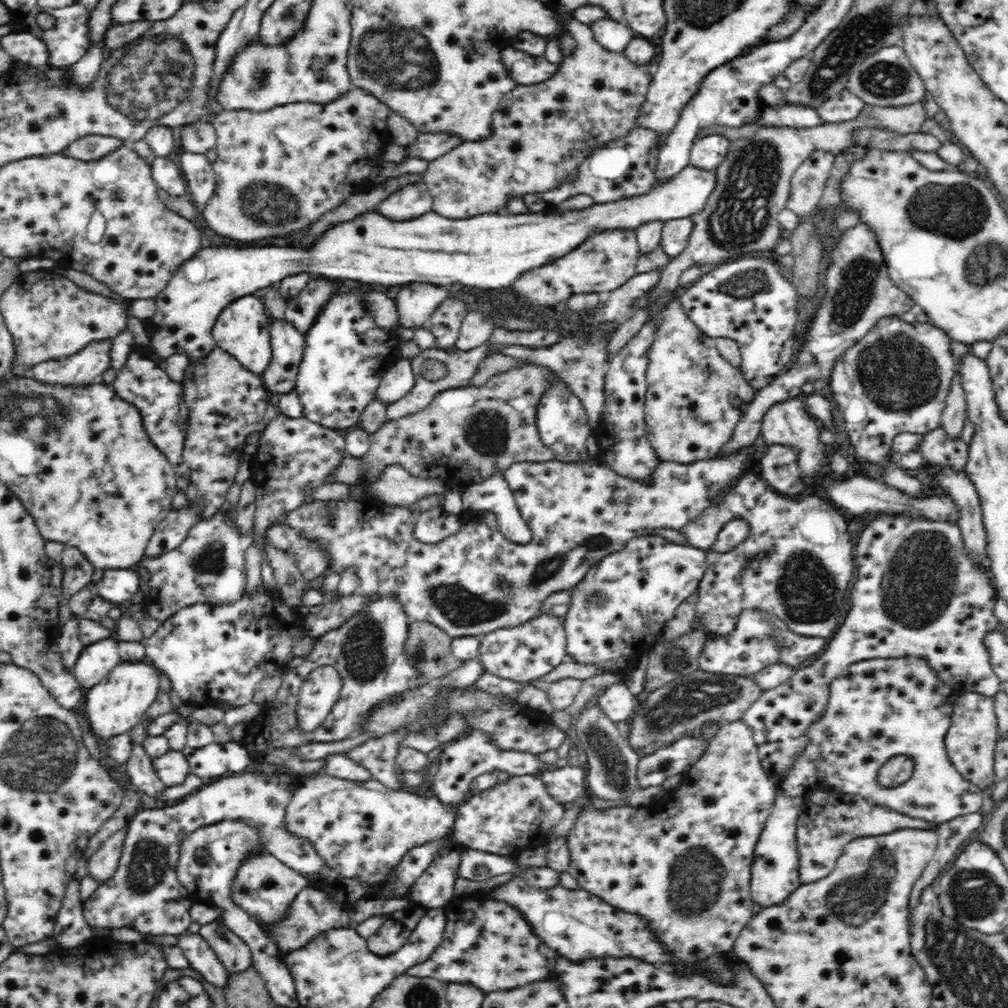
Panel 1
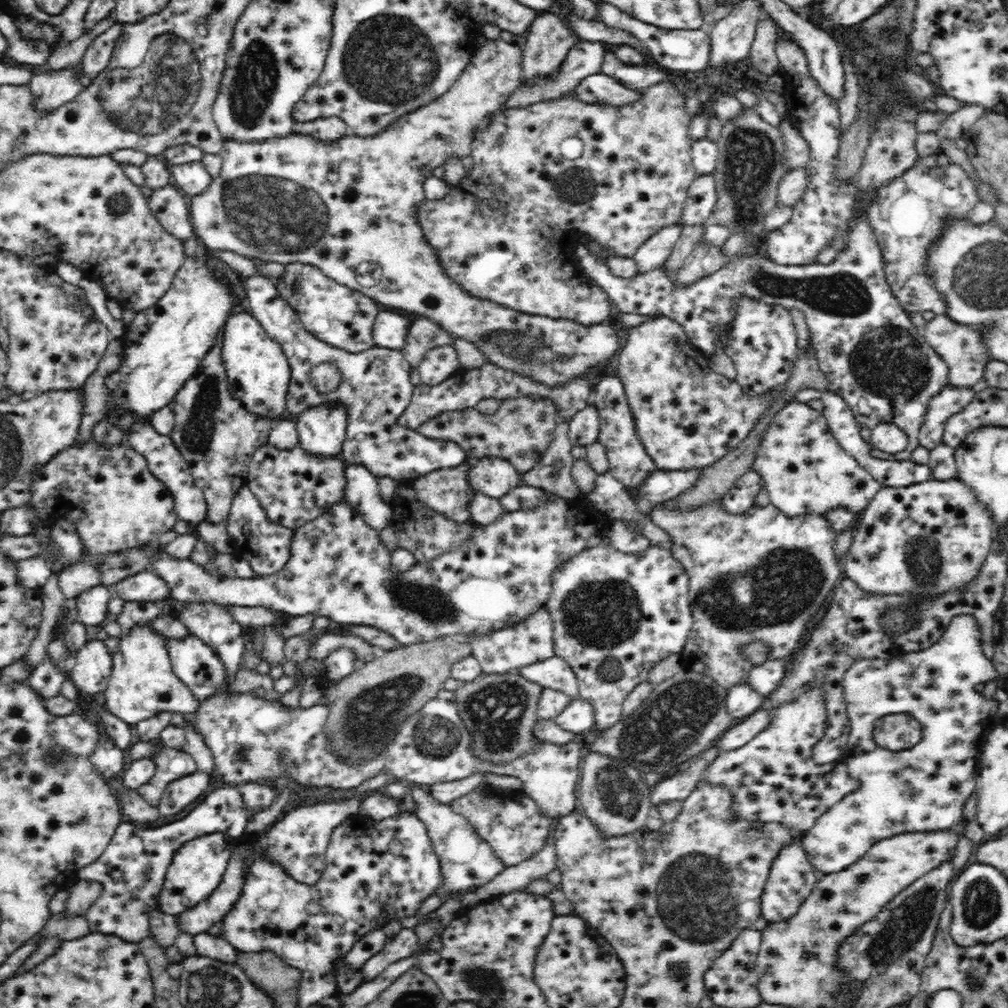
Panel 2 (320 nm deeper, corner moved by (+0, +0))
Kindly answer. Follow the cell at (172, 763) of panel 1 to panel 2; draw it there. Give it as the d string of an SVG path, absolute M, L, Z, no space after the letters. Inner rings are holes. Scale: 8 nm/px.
M198 771L170 781L157 806L161 816L174 816L182 812L186 806L198 800L198 797L208 790L208 784L210 775Z

